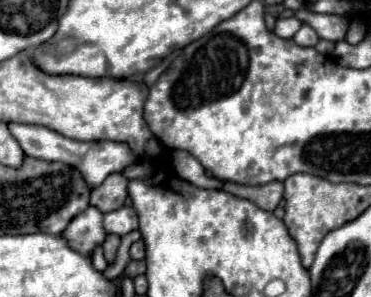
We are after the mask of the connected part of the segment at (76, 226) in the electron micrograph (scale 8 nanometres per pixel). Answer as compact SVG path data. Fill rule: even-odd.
M87 207L83 213L79 213L63 231L63 237L69 241L69 245L83 255L89 255L95 245L101 245L105 235L103 213L95 207Z

